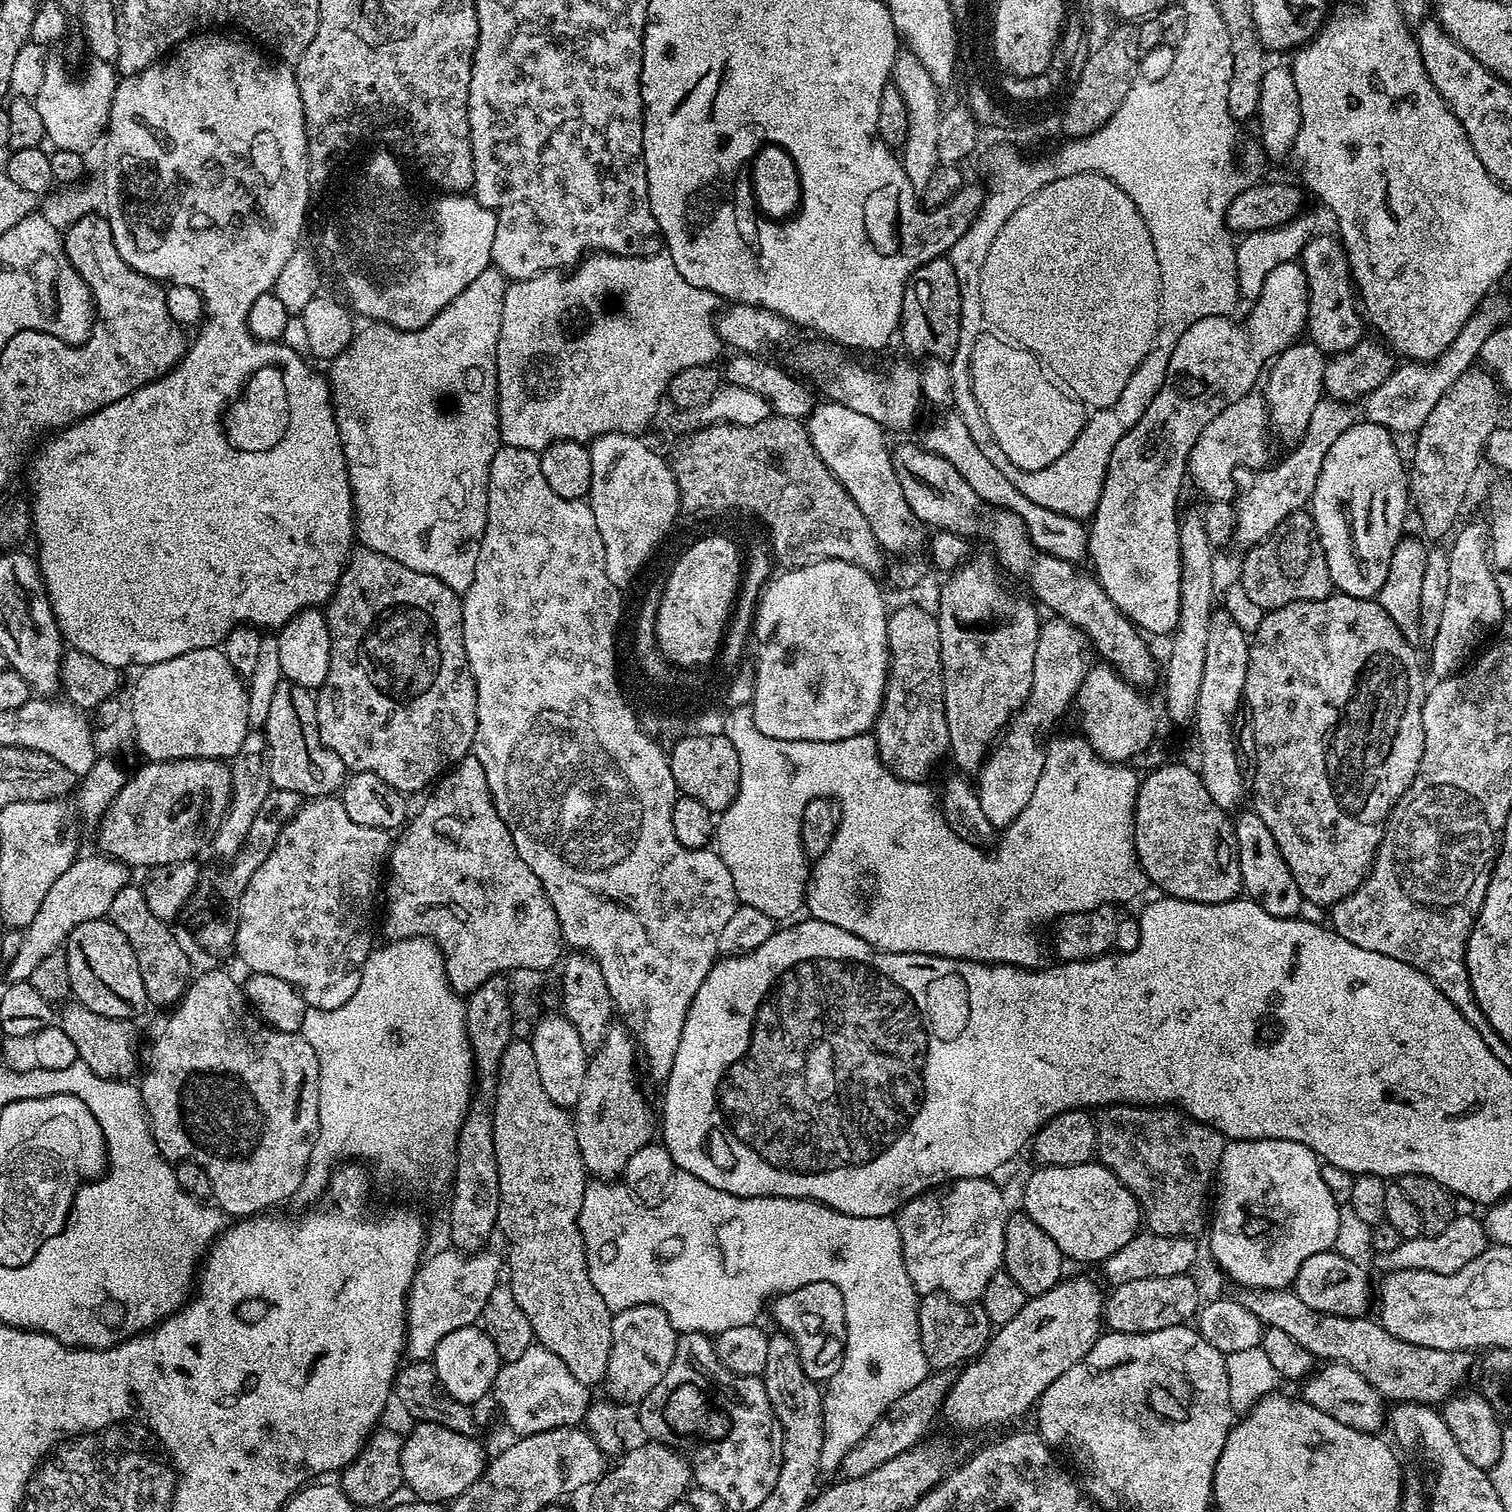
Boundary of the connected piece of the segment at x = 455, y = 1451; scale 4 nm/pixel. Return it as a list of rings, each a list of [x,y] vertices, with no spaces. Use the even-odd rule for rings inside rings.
[[[417,1423],[412,1433],[404,1436],[402,1474],[404,1484],[413,1497],[425,1504],[443,1505],[457,1500],[484,1473],[486,1455],[479,1439],[463,1436],[445,1426]]]

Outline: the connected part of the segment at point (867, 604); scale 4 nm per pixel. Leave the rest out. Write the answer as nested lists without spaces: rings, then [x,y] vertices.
[[[819,560],[813,564],[807,564],[804,568],[794,568],[791,570],[784,570],[768,581],[763,593],[759,599],[759,605],[755,613],[754,621],[754,644],[756,640],[756,655],[754,661],[756,663],[757,678],[754,682],[754,694],[750,707],[752,709],[752,717],[754,718],[754,726],[762,734],[766,734],[766,738],[778,738],[779,740],[813,740],[814,742],[834,742],[842,738],[854,738],[855,736],[865,735],[875,725],[877,718],[880,716],[880,707],[884,701],[884,687],[886,686],[886,678],[888,677],[888,617],[890,615],[889,609],[884,602],[884,592],[879,588],[877,577],[870,575],[866,570],[862,570],[858,566],[854,566],[845,560]]]

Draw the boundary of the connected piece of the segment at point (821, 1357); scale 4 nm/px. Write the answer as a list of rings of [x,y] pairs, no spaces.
[[[810,1282],[799,1286],[789,1287],[787,1292],[781,1292],[770,1304],[770,1312],[776,1319],[776,1324],[783,1335],[789,1336],[798,1350],[798,1358],[802,1370],[811,1380],[827,1382],[842,1366],[842,1358],[846,1350],[846,1306],[842,1302],[842,1290],[830,1282]]]

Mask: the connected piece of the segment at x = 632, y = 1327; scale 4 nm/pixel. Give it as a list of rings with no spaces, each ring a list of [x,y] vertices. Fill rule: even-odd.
[[[639,1304],[619,1309],[610,1326],[610,1362],[602,1381],[602,1388],[608,1391],[607,1399],[620,1406],[639,1405],[670,1370],[677,1339],[676,1328],[658,1306]]]

